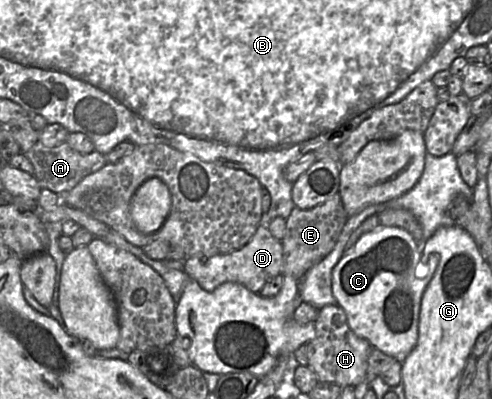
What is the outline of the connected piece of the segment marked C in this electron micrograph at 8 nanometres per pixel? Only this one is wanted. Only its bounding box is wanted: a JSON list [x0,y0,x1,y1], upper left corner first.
[332,227,432,362]

